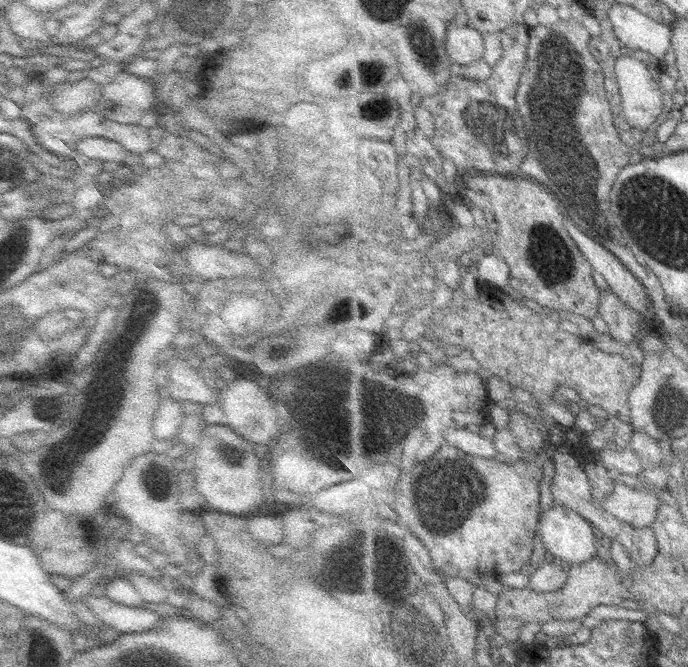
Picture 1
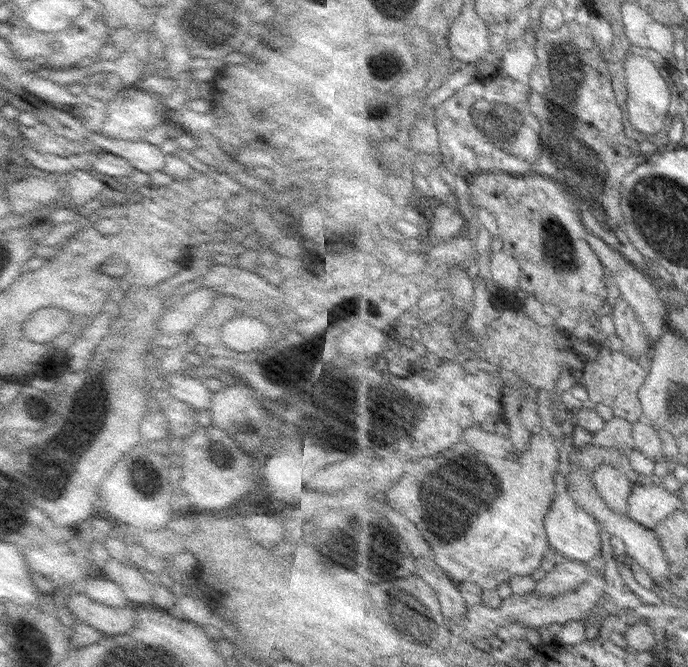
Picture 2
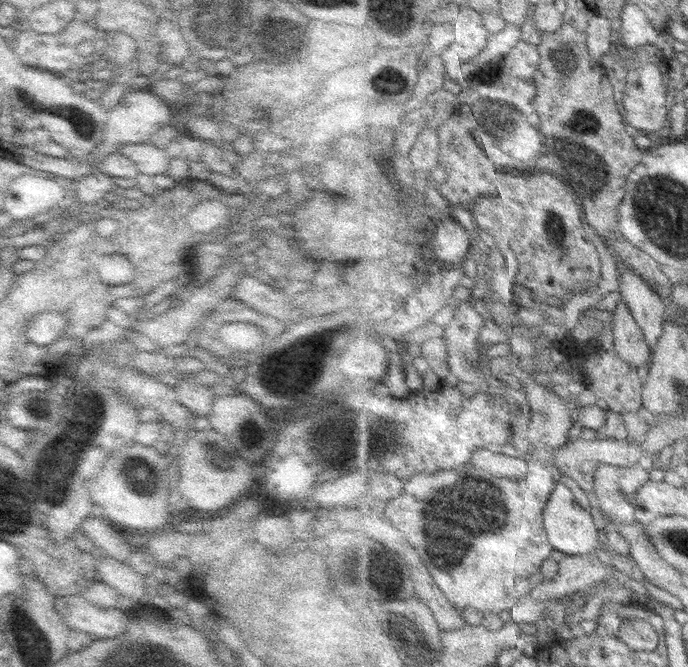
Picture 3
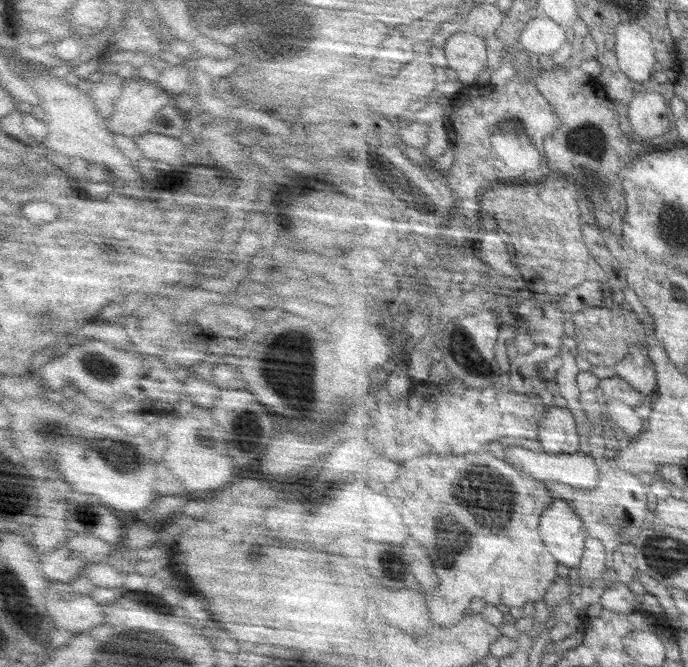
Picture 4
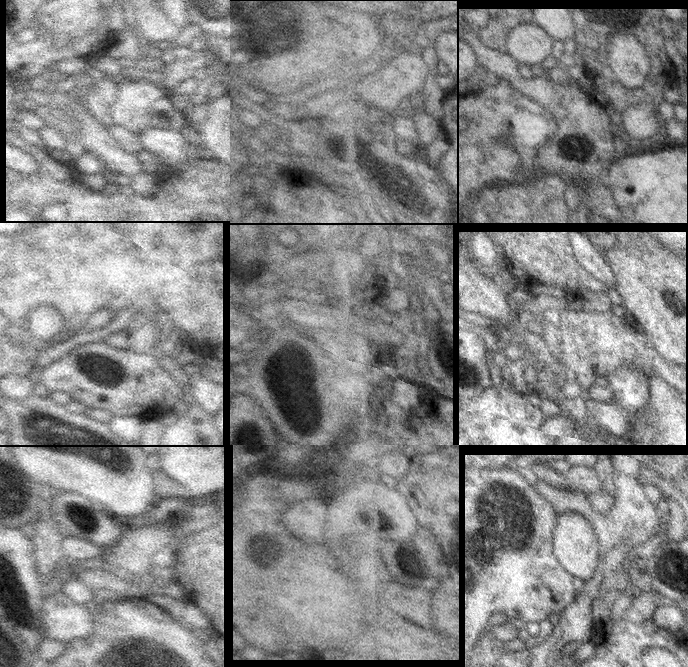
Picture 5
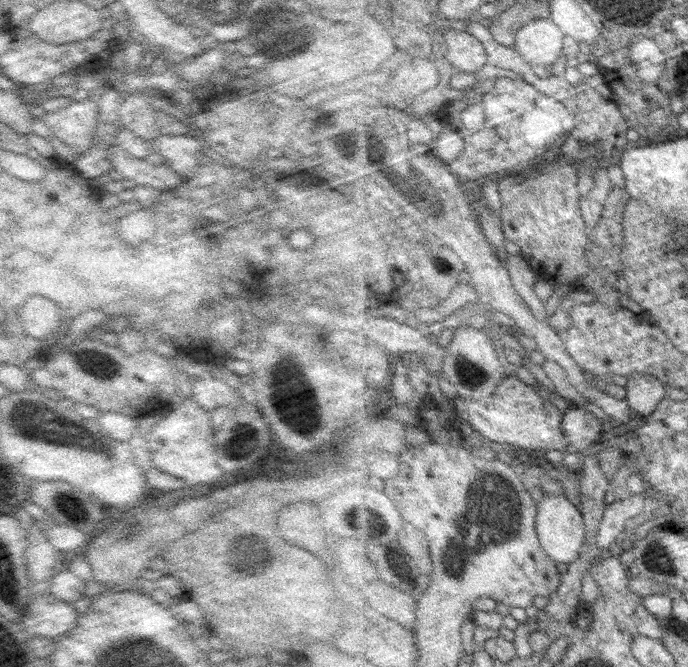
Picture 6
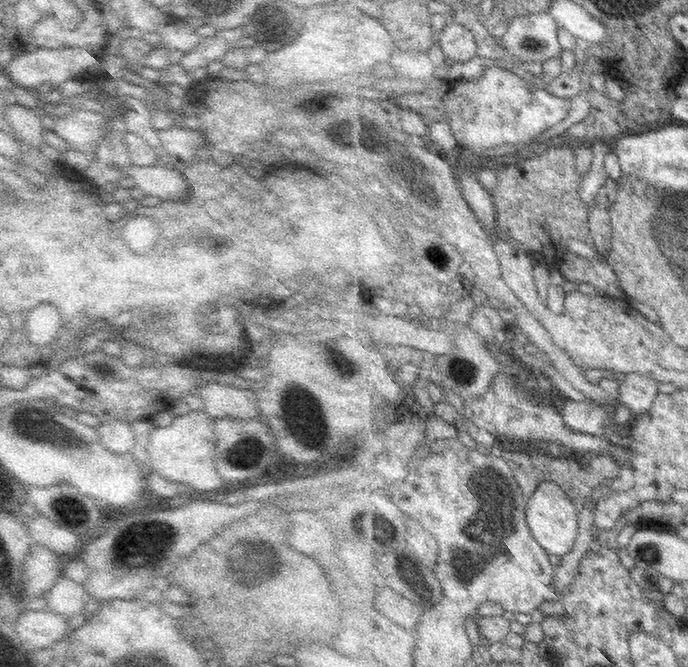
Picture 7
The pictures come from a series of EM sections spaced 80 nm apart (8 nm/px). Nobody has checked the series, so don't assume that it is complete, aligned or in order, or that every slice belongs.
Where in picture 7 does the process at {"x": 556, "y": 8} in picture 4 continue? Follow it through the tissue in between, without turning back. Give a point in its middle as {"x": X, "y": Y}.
{"x": 573, "y": 17}

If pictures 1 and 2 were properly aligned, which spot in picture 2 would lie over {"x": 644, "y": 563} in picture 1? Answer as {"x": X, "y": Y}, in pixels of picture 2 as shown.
{"x": 652, "y": 562}

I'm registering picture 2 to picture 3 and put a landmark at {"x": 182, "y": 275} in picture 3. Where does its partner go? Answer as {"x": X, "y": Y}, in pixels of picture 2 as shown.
{"x": 180, "y": 272}

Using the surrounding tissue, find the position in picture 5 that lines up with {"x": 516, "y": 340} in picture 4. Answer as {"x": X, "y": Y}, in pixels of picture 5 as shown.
{"x": 504, "y": 345}

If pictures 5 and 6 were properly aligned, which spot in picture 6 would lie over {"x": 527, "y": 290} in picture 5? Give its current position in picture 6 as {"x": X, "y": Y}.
{"x": 539, "y": 285}

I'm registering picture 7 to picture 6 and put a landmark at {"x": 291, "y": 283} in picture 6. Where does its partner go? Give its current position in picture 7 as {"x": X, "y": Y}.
{"x": 284, "y": 275}

